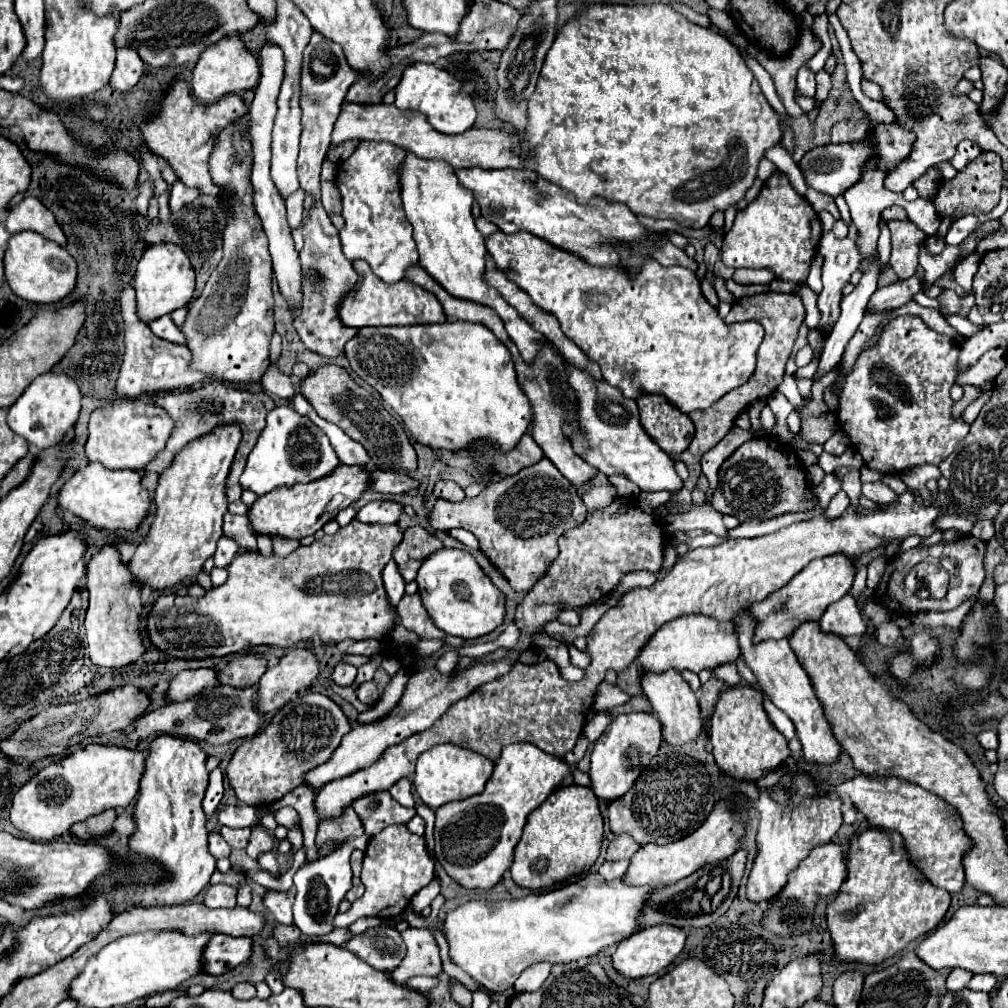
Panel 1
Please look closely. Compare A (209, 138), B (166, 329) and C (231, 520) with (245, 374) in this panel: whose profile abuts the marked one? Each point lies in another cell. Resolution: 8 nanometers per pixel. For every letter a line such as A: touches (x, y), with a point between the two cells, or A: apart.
A: touches (212, 151)
B: touches (182, 334)
C: apart

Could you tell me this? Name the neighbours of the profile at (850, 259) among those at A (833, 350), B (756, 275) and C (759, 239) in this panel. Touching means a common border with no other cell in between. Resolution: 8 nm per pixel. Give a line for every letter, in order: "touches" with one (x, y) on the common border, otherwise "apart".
A: touches (838, 315)
B: apart
C: touches (819, 242)

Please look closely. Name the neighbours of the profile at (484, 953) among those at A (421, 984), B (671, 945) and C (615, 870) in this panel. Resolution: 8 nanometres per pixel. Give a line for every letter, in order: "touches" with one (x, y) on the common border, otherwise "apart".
A: apart
B: touches (626, 938)
C: touches (605, 880)

